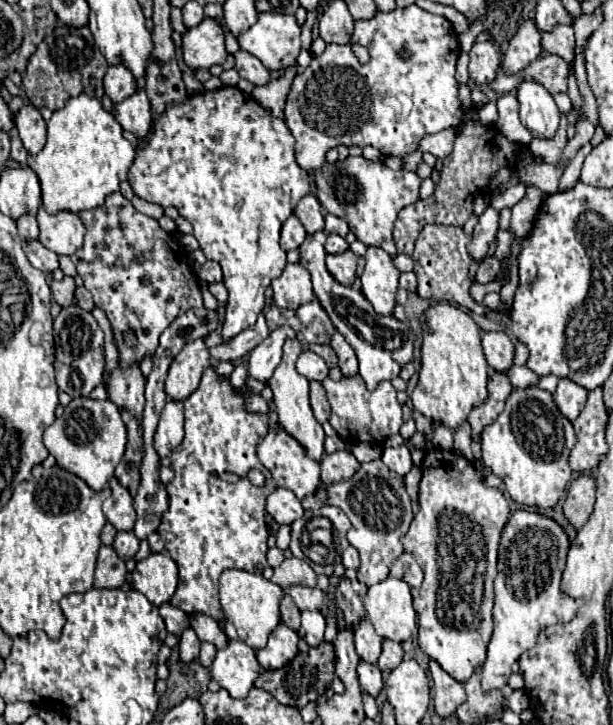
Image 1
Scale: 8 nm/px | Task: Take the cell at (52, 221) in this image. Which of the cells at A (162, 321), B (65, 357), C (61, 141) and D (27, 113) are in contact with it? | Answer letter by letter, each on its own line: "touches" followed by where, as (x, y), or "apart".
A: touches (84, 233)
B: apart
C: touches (58, 212)
D: apart

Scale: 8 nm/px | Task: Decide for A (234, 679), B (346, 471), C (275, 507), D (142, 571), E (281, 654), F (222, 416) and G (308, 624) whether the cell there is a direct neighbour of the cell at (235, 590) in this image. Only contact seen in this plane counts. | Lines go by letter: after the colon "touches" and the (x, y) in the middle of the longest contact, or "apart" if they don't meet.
A: touches (243, 642)
B: apart
C: apart
D: apart
E: touches (267, 637)
F: touches (218, 585)
G: apart

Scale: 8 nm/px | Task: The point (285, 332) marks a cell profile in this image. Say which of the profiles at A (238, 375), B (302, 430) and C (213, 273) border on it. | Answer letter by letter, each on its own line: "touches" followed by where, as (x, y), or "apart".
A: touches (247, 366)
B: touches (282, 355)
C: apart

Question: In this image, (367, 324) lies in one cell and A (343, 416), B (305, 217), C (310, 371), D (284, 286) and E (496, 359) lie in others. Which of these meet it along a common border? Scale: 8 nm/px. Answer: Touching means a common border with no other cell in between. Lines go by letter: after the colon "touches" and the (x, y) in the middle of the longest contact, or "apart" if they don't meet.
A: touches (377, 385)
B: touches (314, 232)
C: apart
D: touches (310, 278)
E: apart

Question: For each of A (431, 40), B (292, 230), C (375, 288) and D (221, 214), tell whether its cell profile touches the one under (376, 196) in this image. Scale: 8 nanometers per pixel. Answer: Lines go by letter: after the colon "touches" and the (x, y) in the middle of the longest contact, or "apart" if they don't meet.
A: touches (317, 168)
B: apart
C: touches (382, 249)
D: touches (311, 182)

